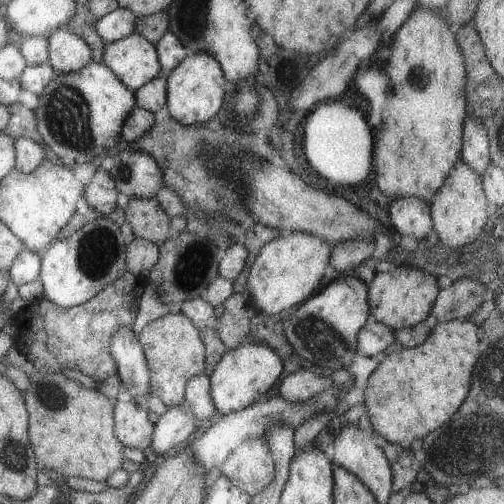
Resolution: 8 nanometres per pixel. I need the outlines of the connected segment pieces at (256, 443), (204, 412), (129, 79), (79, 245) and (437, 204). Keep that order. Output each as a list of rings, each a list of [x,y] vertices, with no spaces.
[[[267,437],[245,440],[230,452],[216,472],[253,497],[262,492],[275,476],[271,450],[271,440]]]
[[[200,373],[193,376],[185,386],[183,400],[193,410],[196,426],[199,429],[202,420],[216,417],[209,386],[209,376],[206,373]]]
[[[136,33],[105,45],[102,60],[132,92],[163,72],[155,44]]]
[[[95,215],[68,238],[54,240],[44,258],[40,257],[39,252],[32,252],[26,248],[22,249],[22,252],[16,256],[7,271],[9,272],[11,282],[18,286],[40,279],[40,282],[43,284],[44,297],[58,306],[73,307],[90,300],[103,288],[106,288],[106,286],[112,284],[124,274],[124,271],[127,270],[125,246],[124,235],[120,231],[120,225],[112,222],[106,216]]]
[[[460,158],[458,164],[449,172],[448,178],[444,180],[444,186],[432,198],[430,203],[433,229],[438,234],[441,250],[453,252],[455,248],[484,238],[491,208],[487,204],[481,182],[481,176],[462,163]]]

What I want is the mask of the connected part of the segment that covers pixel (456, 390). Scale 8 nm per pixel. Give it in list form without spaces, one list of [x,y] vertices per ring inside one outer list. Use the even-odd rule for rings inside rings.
[[[468,320],[439,321],[424,344],[385,355],[369,376],[362,399],[373,430],[410,449],[414,440],[450,420],[470,392],[472,370],[479,359],[479,333],[480,328]]]

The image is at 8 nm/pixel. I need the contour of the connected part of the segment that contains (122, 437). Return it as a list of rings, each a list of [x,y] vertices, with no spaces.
[[[115,401],[113,408],[114,434],[121,444],[130,446],[130,448],[138,448],[143,452],[149,453],[149,446],[153,435],[154,424],[150,422],[148,410],[134,401]]]

